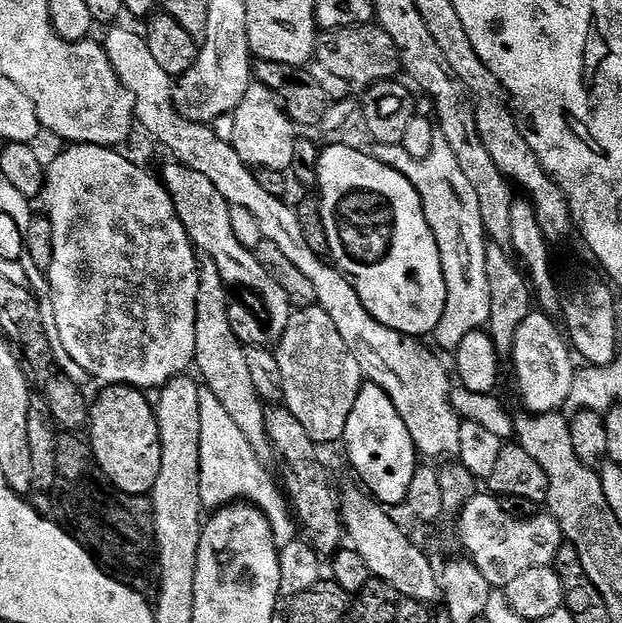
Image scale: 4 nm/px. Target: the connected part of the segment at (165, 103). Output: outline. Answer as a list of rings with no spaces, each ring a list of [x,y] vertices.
[[[114,25],[107,30],[110,32],[107,33],[106,39],[104,38],[104,46],[108,53],[108,59],[112,61],[122,84],[130,90],[130,95],[134,99],[134,118],[137,126],[143,127],[152,138],[159,139],[174,154],[171,156],[177,162],[183,163],[188,169],[196,169],[196,173],[204,173],[204,177],[208,177],[208,181],[212,181],[212,185],[216,185],[216,189],[220,189],[220,193],[230,202],[231,207],[248,209],[248,213],[252,213],[252,217],[256,217],[256,222],[260,224],[262,237],[272,241],[272,245],[277,245],[280,253],[284,253],[284,257],[288,257],[288,261],[292,261],[292,265],[296,265],[296,269],[300,269],[300,273],[304,273],[304,277],[308,277],[308,282],[316,288],[317,306],[322,307],[324,313],[328,313],[328,317],[332,317],[332,325],[336,325],[340,337],[344,337],[344,345],[348,345],[352,357],[356,357],[363,376],[369,382],[380,385],[380,389],[384,389],[384,393],[388,393],[388,397],[392,397],[392,405],[396,405],[396,413],[400,413],[404,425],[408,425],[408,433],[412,433],[412,441],[419,456],[426,458],[427,455],[430,458],[427,460],[430,461],[438,461],[434,459],[442,459],[445,455],[457,456],[460,449],[460,429],[463,420],[459,419],[450,404],[452,375],[448,367],[448,372],[446,372],[445,365],[422,344],[425,342],[421,338],[413,335],[401,335],[396,333],[396,329],[388,329],[388,325],[380,325],[380,321],[376,321],[376,317],[372,317],[372,313],[368,313],[368,309],[364,309],[364,305],[350,280],[334,266],[333,262],[312,253],[308,241],[304,241],[304,232],[300,229],[297,210],[293,206],[289,207],[285,198],[272,196],[267,190],[263,190],[259,176],[247,167],[245,161],[238,156],[234,144],[230,142],[229,138],[222,136],[221,139],[214,132],[213,126],[193,123],[178,112],[174,107],[175,80],[168,73],[164,73],[164,69],[160,69],[160,65],[152,57],[152,49],[148,49],[145,38],[139,32],[137,35],[136,32],[129,31],[128,28],[122,26]]]

